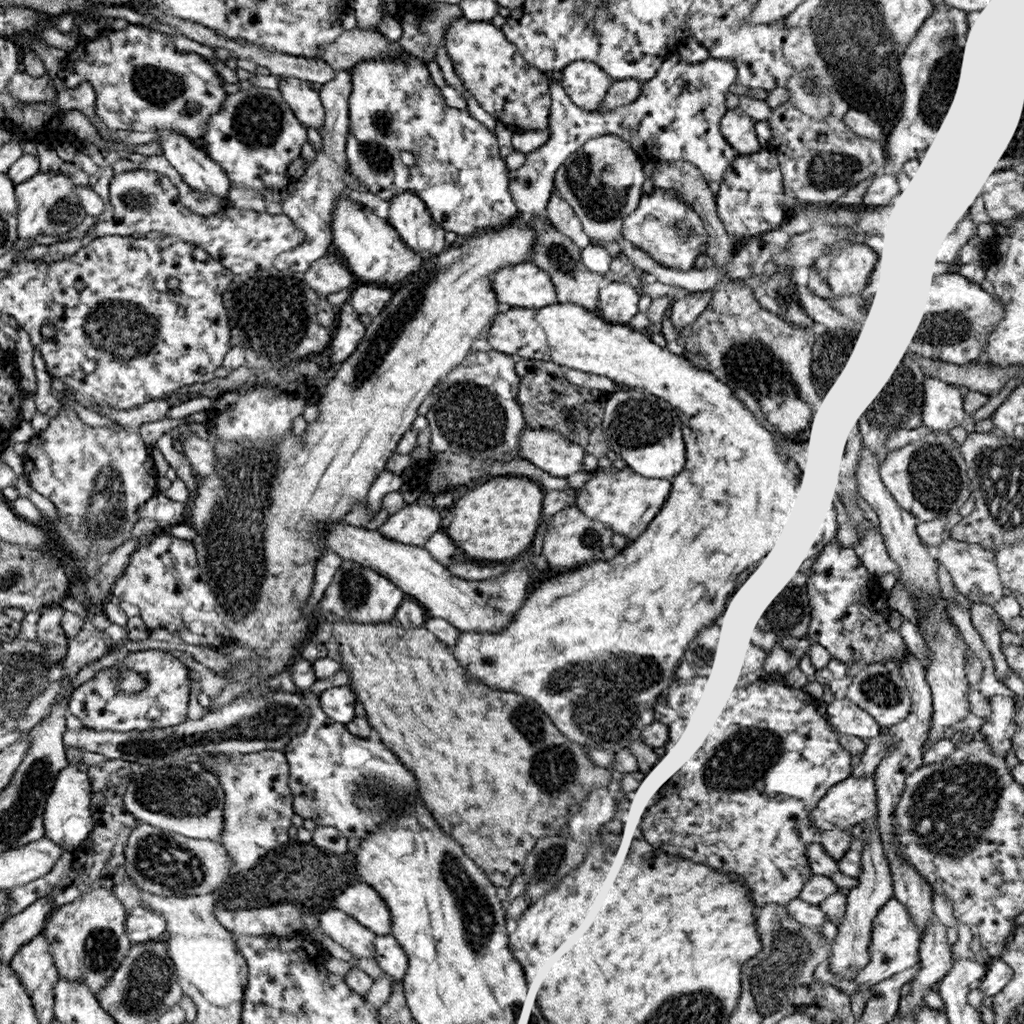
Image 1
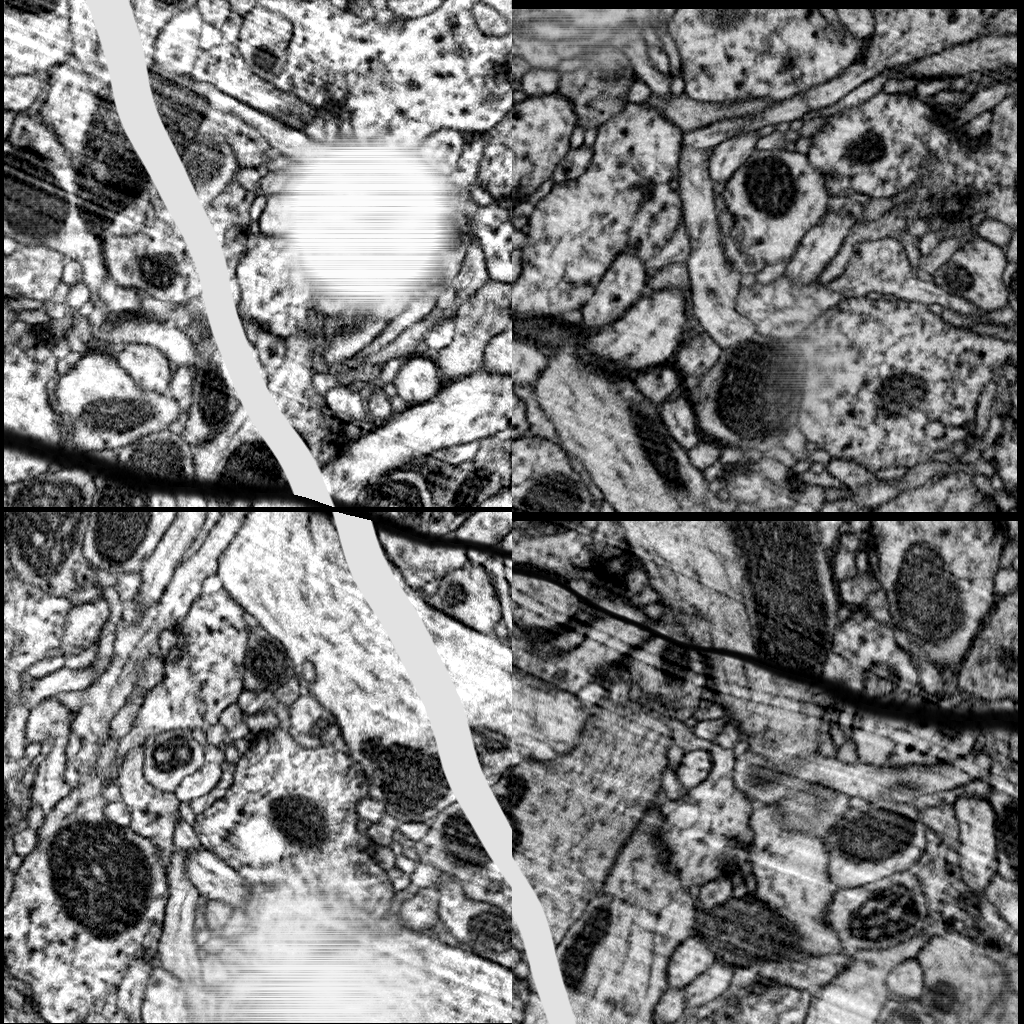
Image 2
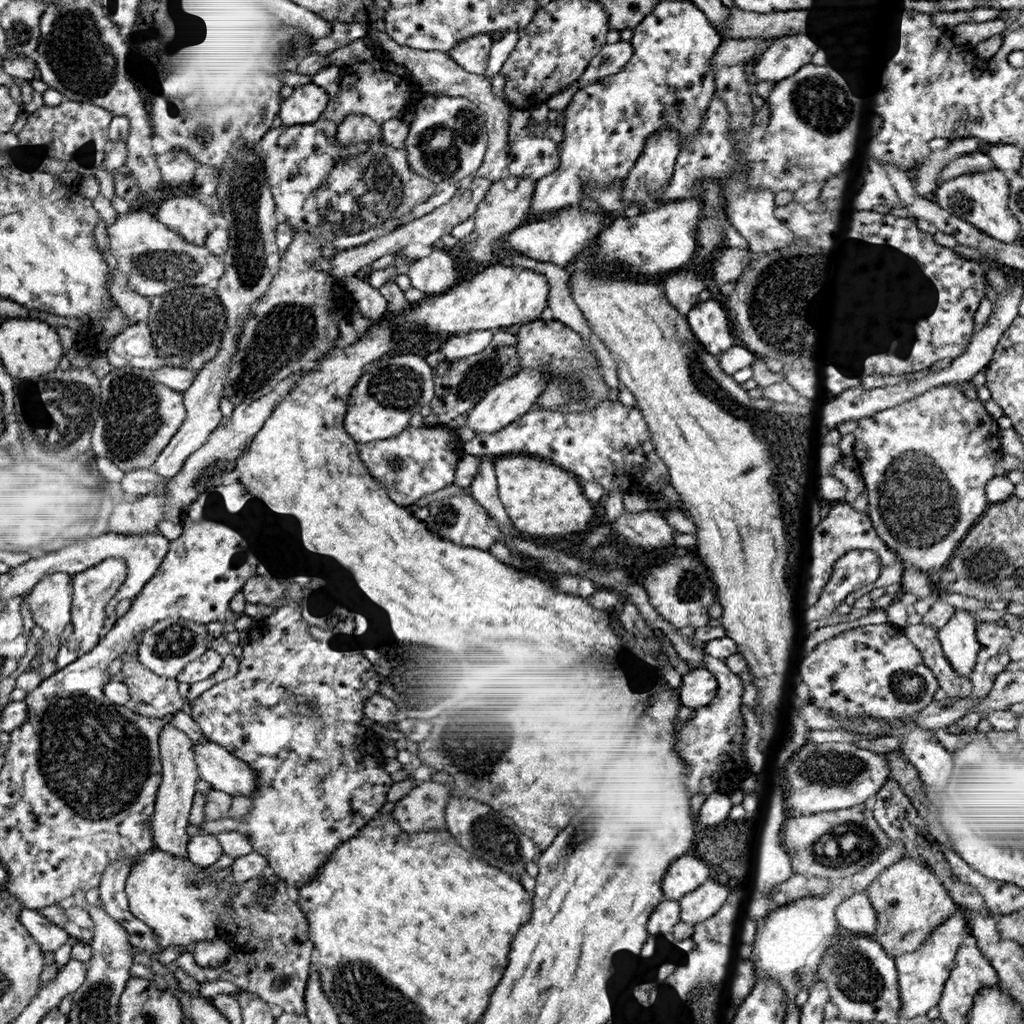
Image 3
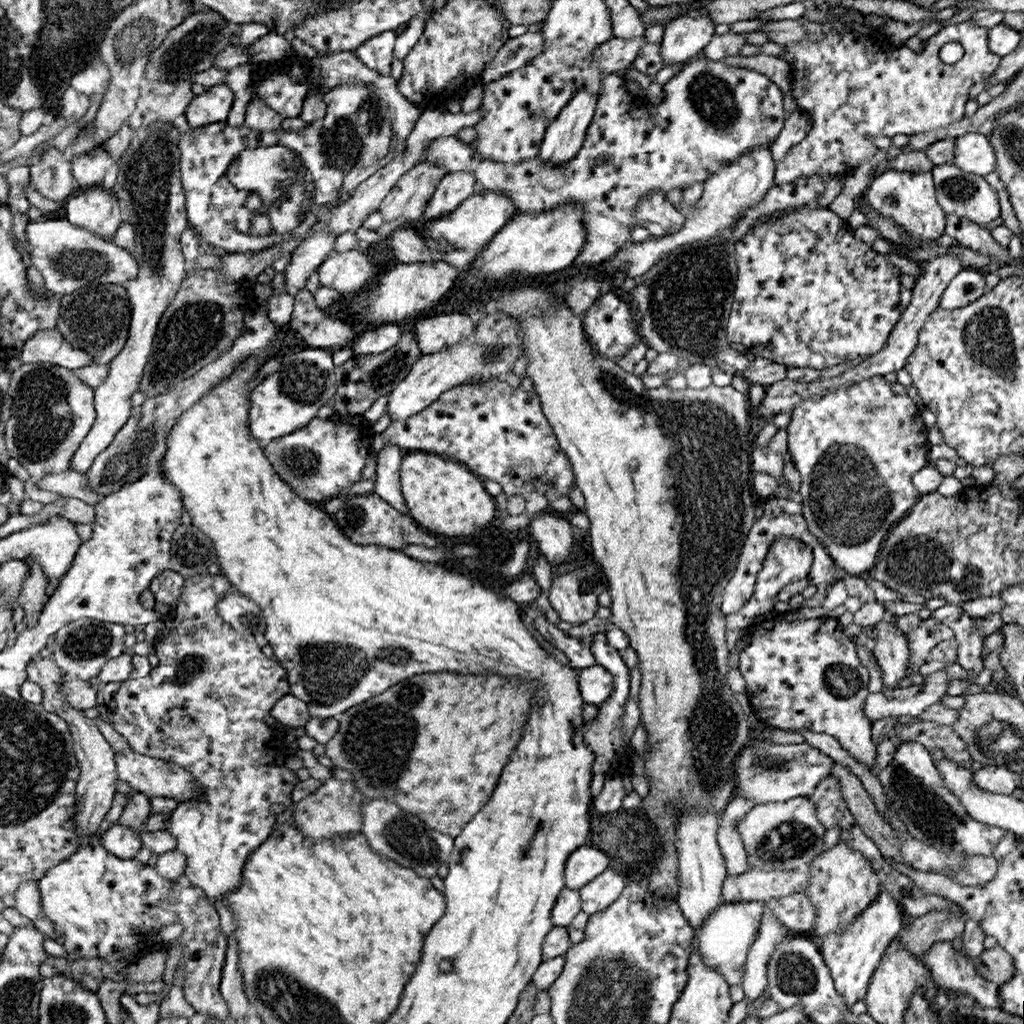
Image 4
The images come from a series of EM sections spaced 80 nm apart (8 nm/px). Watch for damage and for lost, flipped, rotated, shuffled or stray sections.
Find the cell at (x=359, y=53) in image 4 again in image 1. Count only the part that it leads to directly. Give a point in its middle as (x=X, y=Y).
(x=585, y=86)

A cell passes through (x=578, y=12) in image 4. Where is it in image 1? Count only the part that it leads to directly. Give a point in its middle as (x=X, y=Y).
(x=400, y=137)

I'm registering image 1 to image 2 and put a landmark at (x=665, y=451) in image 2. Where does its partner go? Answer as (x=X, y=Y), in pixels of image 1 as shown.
(x=359, y=370)

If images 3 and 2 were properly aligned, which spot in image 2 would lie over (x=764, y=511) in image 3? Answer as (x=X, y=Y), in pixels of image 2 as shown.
(x=736, y=607)

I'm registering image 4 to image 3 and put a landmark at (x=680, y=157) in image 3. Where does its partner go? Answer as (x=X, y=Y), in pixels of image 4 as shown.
(x=584, y=150)

